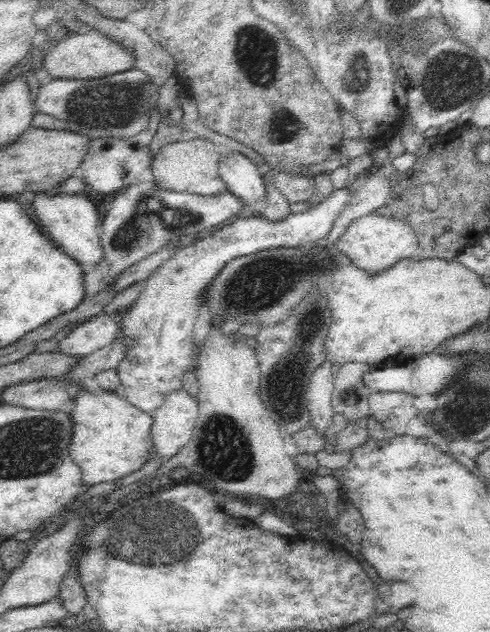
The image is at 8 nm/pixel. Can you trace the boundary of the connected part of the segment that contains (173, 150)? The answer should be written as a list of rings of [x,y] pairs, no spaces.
[[[194,135],[188,136],[186,140],[166,144],[150,162],[157,188],[208,197],[226,193],[226,184],[219,175],[221,152],[210,140],[202,140]]]

